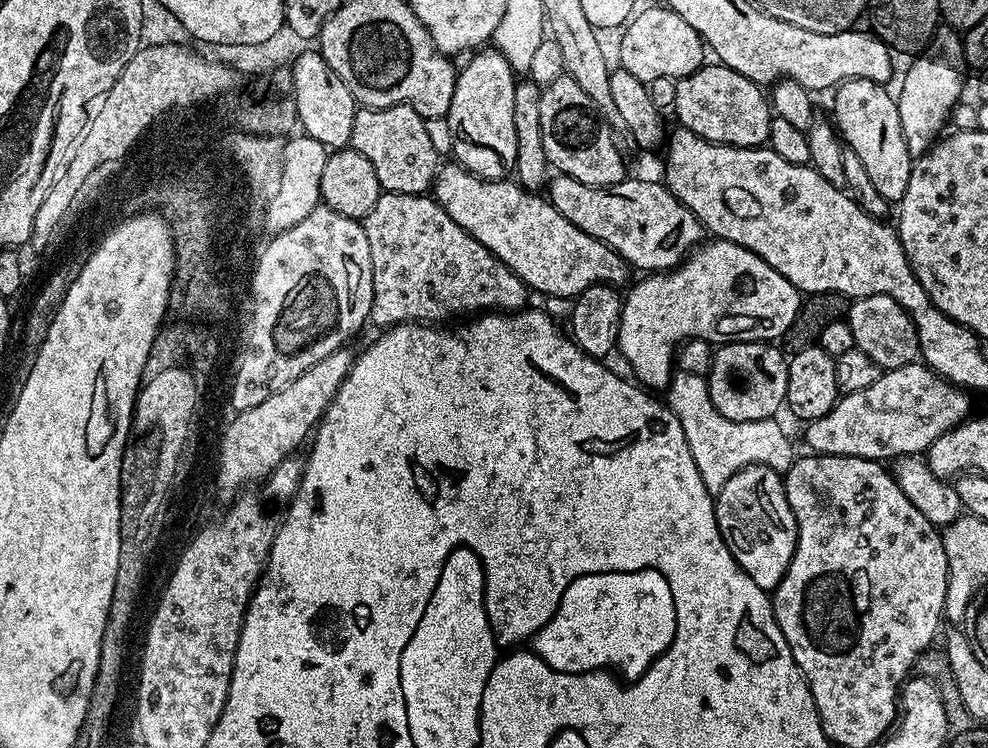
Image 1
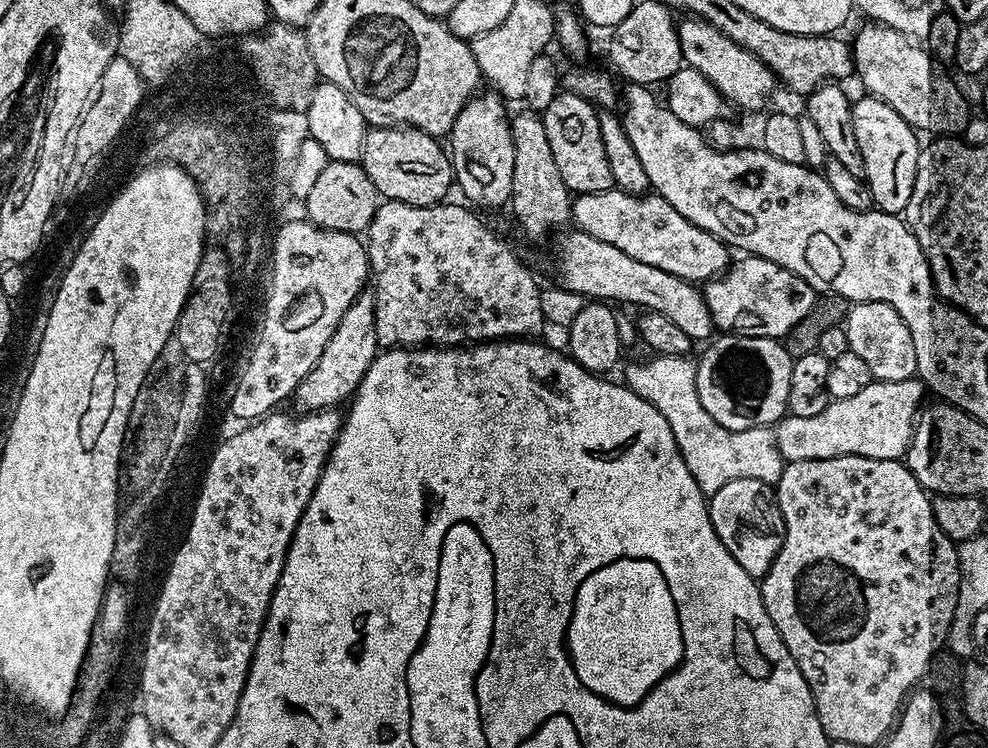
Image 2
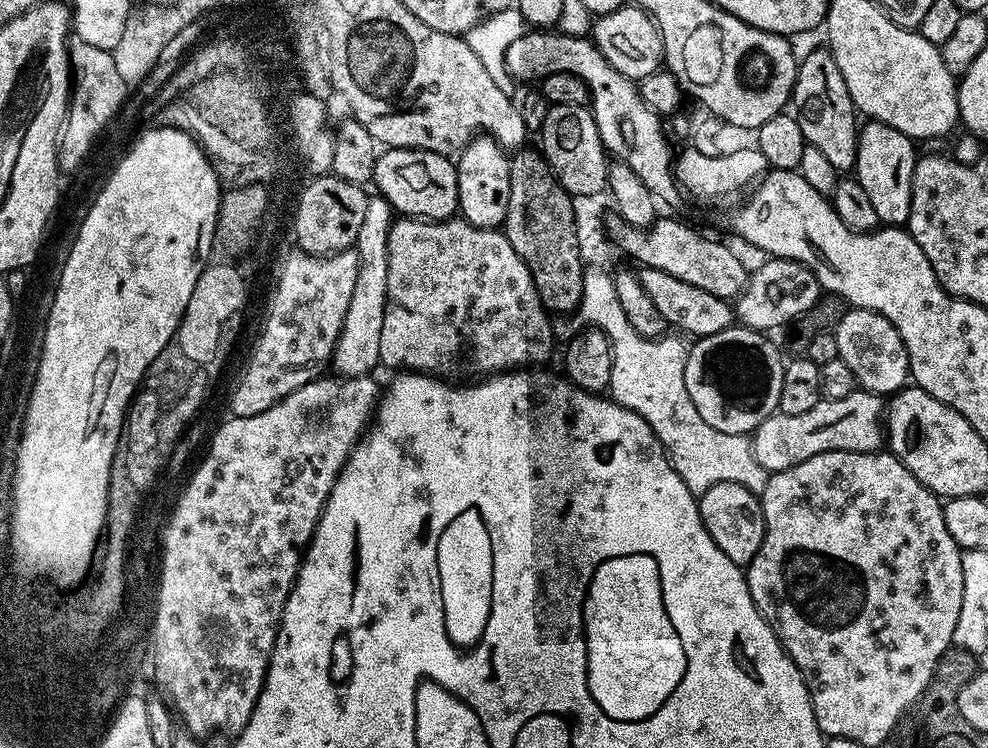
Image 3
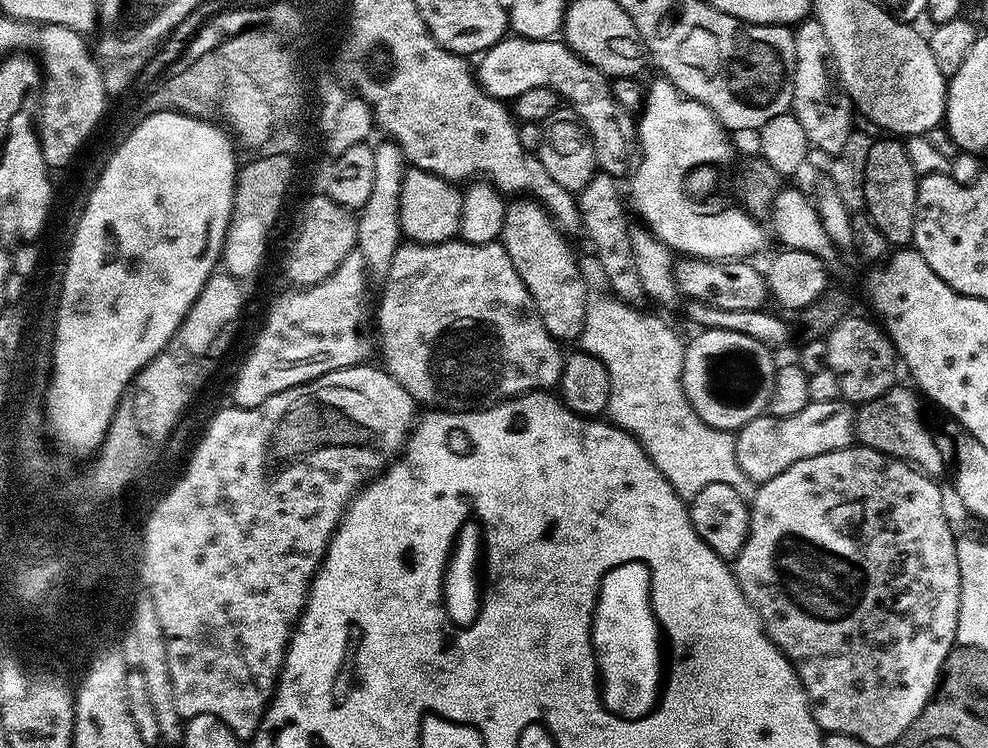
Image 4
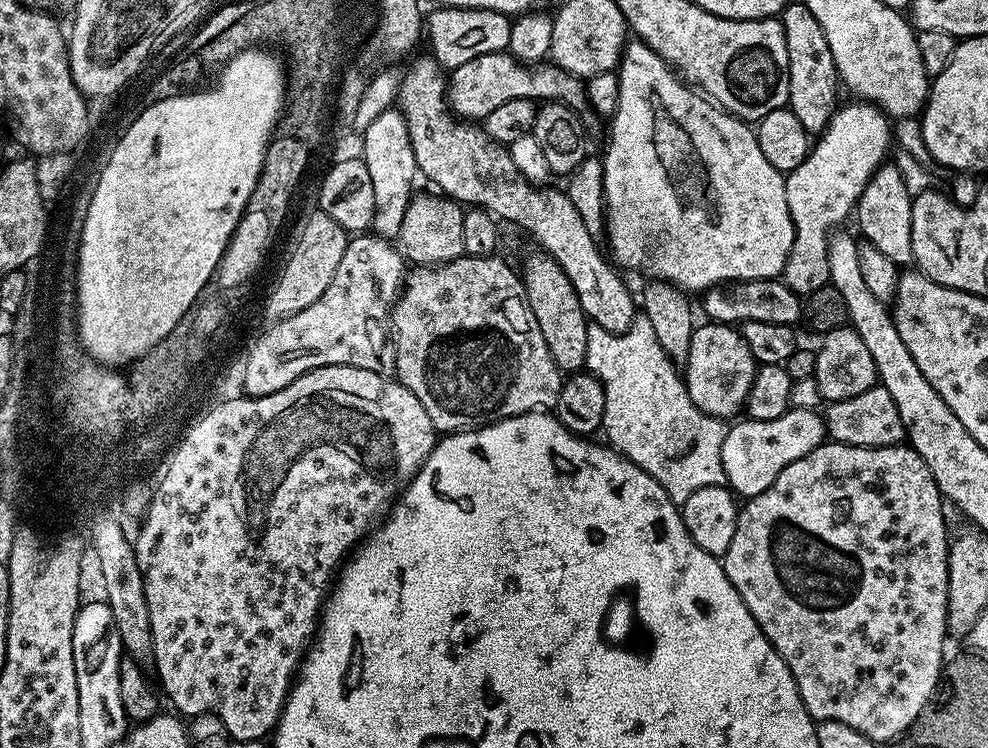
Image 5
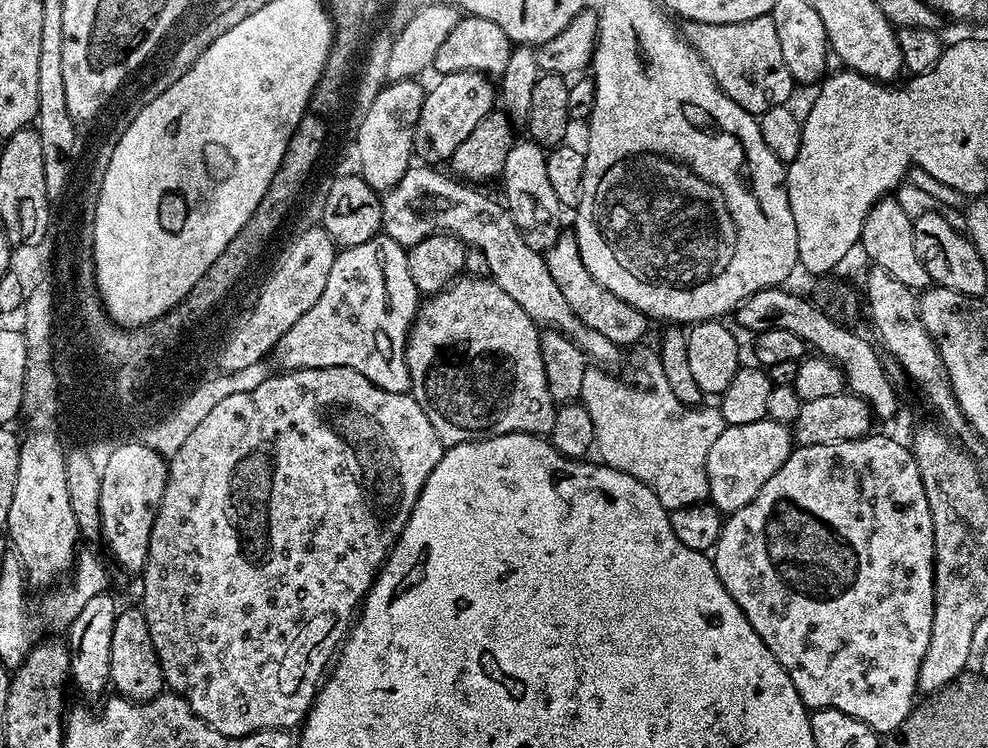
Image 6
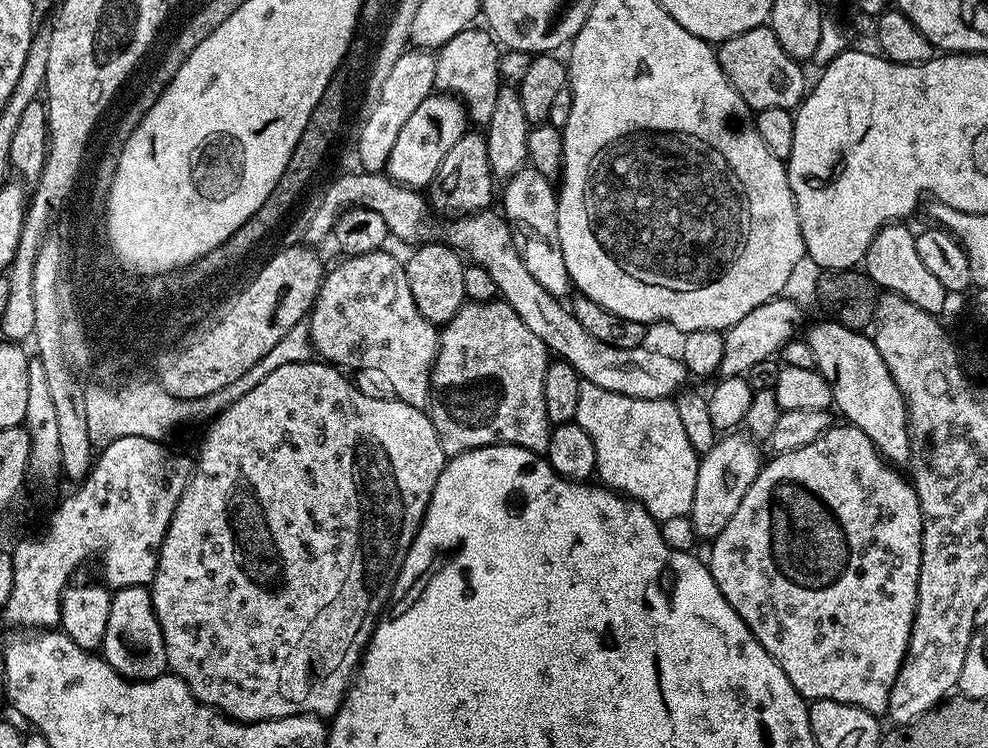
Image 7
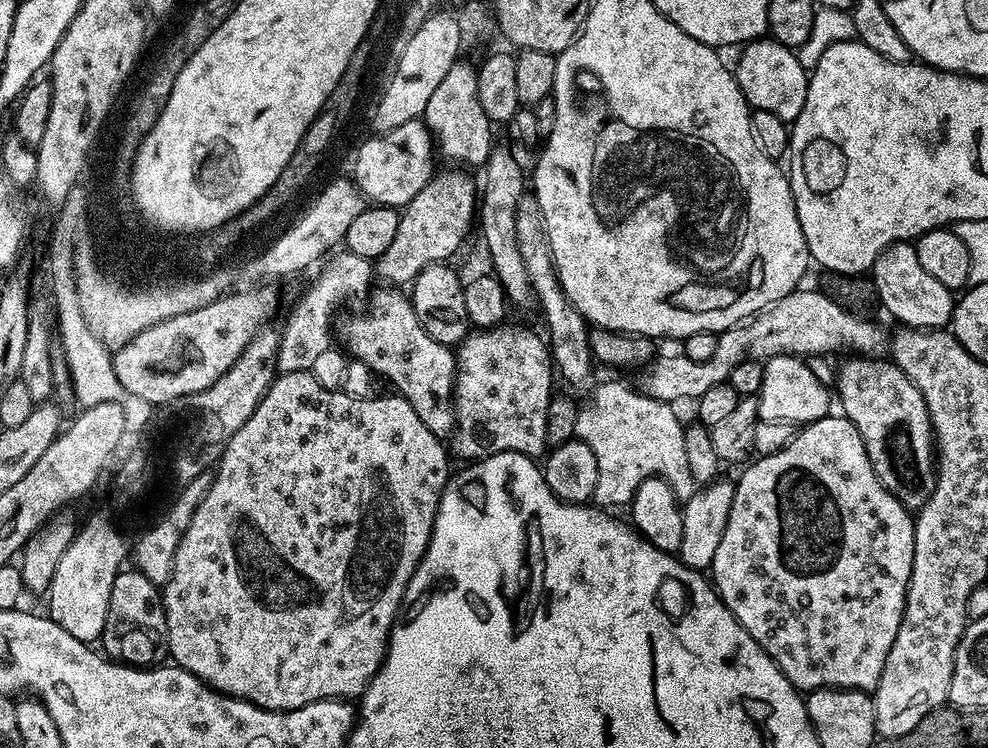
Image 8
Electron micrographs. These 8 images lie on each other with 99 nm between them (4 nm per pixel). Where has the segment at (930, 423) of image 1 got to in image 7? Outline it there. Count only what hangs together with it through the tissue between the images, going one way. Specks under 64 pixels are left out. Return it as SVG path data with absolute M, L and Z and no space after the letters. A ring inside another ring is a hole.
M724 434L716 441L716 445L703 453L698 466L698 486L694 486L694 506L690 519L697 537L714 538L734 518L734 510L742 506L742 498L746 498L746 490L750 490L750 482L758 478L762 467L760 448L755 439L741 434Z

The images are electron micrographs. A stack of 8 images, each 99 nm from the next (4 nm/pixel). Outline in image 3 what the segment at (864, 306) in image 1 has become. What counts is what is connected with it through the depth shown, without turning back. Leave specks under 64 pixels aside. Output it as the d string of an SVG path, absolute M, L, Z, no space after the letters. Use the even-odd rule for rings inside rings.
M849 307L834 331L838 342L838 359L850 366L857 385L863 391L875 392L877 396L884 398L899 392L909 383L906 342L902 342L902 334L898 334L895 326L882 318L882 314L865 308Z

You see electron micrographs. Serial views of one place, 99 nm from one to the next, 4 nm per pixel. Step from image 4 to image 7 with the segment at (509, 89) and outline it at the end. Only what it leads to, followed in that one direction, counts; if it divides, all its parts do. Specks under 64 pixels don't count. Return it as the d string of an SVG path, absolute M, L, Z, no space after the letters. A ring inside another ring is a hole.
M451 94L428 96L419 104L418 110L410 114L406 126L402 126L398 139L394 142L394 150L390 152L387 175L408 188L427 189L436 179L438 166L442 166L442 158L450 154L454 142L458 142L458 138L462 138L469 128L468 111L455 96Z

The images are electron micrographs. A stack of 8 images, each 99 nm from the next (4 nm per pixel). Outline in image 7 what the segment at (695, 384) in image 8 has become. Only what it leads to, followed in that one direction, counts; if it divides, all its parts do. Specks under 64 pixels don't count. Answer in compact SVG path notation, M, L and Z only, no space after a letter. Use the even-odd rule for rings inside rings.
M492 211L474 212L449 219L452 220L449 224L441 226L439 239L469 257L472 255L471 259L475 263L490 270L490 278L494 278L497 293L516 311L518 318L530 326L530 331L542 338L553 357L565 360L583 383L602 386L602 390L630 398L666 400L675 397L687 385L684 383L690 380L690 373L679 355L671 356L668 352L659 352L649 346L619 348L598 342L598 338L594 338L594 334L590 334L582 322L578 322L571 307L566 306L563 299L551 296L534 278L534 274L526 270L526 262L522 262L518 254L507 220L499 211ZM777 298L768 300L762 306L754 306L746 318L738 318L734 326L730 326L723 333L724 345L722 346L722 362L719 375L744 376L754 366L763 360L773 359L786 346L786 342L797 339L796 332L805 323L804 312L792 300Z

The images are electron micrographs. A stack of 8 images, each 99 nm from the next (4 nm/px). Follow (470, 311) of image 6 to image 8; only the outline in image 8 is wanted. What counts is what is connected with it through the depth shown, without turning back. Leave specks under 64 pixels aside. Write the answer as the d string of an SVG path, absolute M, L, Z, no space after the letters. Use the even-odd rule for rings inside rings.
M505 322L499 328L469 331L465 340L455 349L456 382L452 399L456 405L456 428L450 436L450 452L461 456L464 462L475 462L494 452L517 452L533 458L545 455L546 418L548 404L554 395L554 365L545 337L528 328L515 328Z

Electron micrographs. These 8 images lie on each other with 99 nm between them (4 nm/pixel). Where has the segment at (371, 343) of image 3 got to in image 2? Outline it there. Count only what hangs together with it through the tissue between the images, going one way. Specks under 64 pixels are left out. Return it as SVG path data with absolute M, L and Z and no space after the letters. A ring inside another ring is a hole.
M365 290L352 303L350 310L342 314L342 322L338 322L338 330L326 342L326 350L322 350L322 358L306 374L306 378L296 387L294 401L301 413L315 412L321 408L336 408L340 403L351 401L356 395L356 387L362 382L366 370L370 370L370 362L378 354L376 331L374 330L375 291Z

